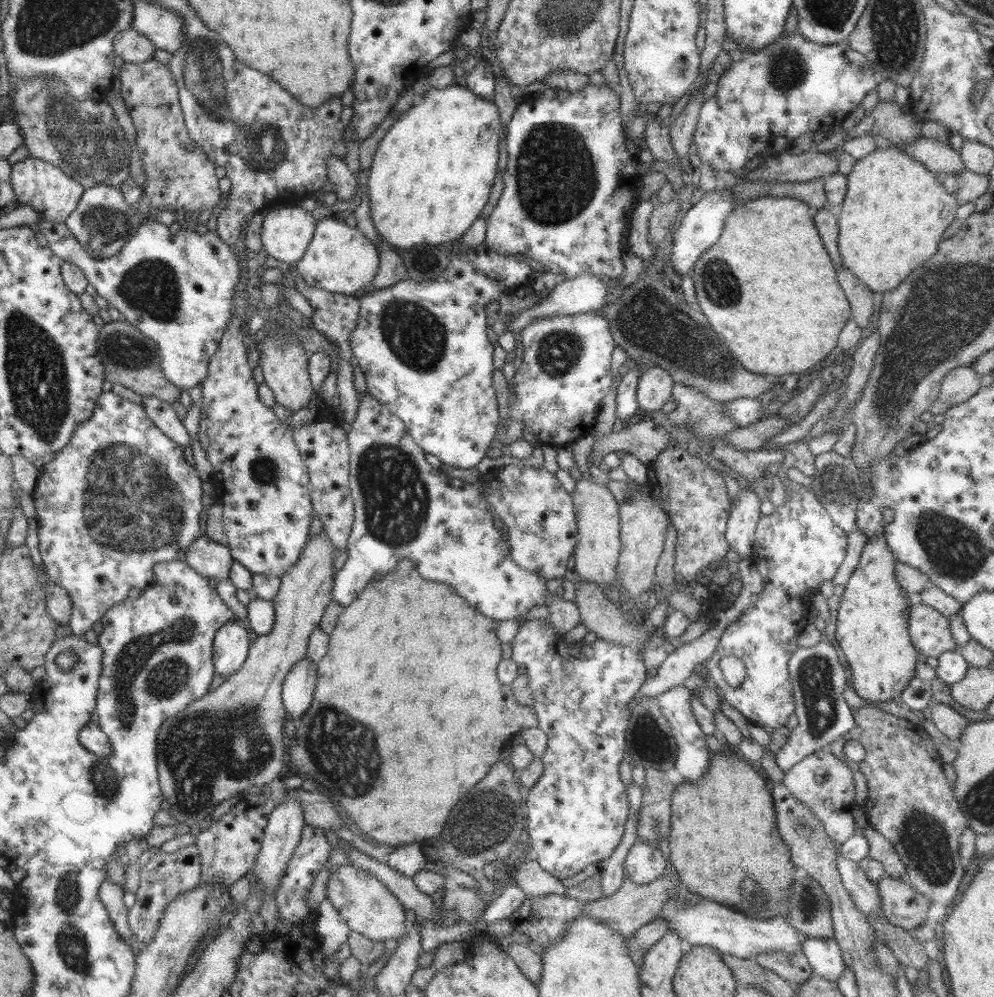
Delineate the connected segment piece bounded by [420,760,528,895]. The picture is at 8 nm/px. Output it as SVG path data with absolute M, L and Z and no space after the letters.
M501 760L495 762L488 774L460 798L442 832L420 843L426 861L444 868L462 870L477 880L484 894L496 893L498 886L484 875L484 866L506 859L525 837L528 806L520 797L516 773L512 766Z

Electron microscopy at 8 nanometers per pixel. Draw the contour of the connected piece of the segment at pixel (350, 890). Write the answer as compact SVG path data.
M334 866L328 879L327 895L334 908L344 917L352 931L363 934L374 941L385 942L394 938L399 940L407 931L407 917L404 915L404 907L390 892L380 879L356 866Z

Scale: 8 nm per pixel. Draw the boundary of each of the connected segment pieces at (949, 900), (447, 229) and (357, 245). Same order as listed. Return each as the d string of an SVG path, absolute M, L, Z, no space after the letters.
M866 704L860 708L853 708L851 713L856 720L856 728L852 728L852 731L846 732L837 741L832 742L829 749L833 755L844 759L845 742L857 740L865 748L865 757L859 762L859 767L860 772L866 777L868 794L865 804L859 809L861 821L874 827L893 844L906 870L904 880L912 888L934 904L944 904L944 906L955 904L958 899L956 892L966 871L959 855L959 836L969 826L948 785L942 768L943 762L936 747L921 725L904 718L897 718L889 712L880 710L876 705Z
M458 81L448 87L431 88L422 99L402 113L382 138L368 176L370 216L378 235L392 246L442 245L455 242L481 216L497 178L501 133L498 107L480 99Z
M325 218L315 228L314 238L304 256L290 269L310 286L317 286L331 293L358 296L362 288L369 286L379 269L379 252L357 227L350 227L336 218Z

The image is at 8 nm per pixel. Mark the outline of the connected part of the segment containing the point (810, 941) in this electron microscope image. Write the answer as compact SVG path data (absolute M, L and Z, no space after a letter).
M805 937L801 950L806 955L814 974L829 981L837 981L845 971L839 944L833 939Z

